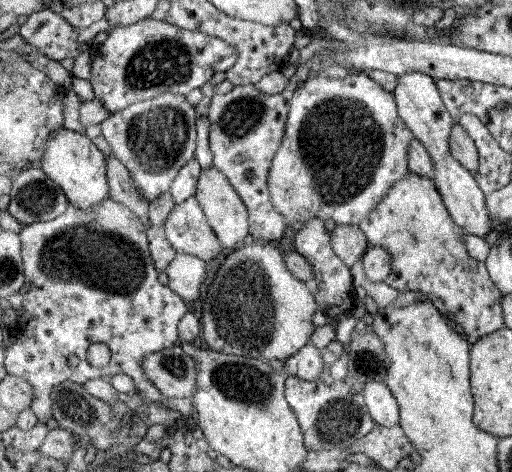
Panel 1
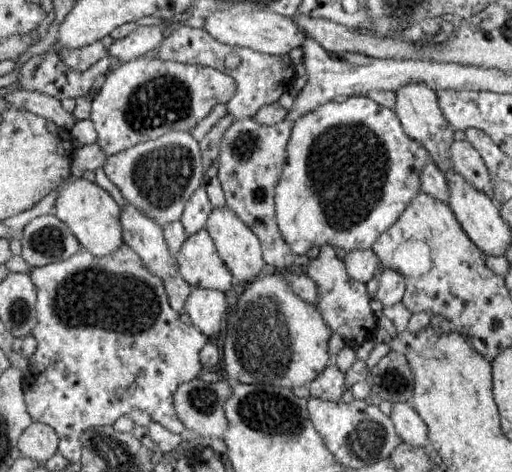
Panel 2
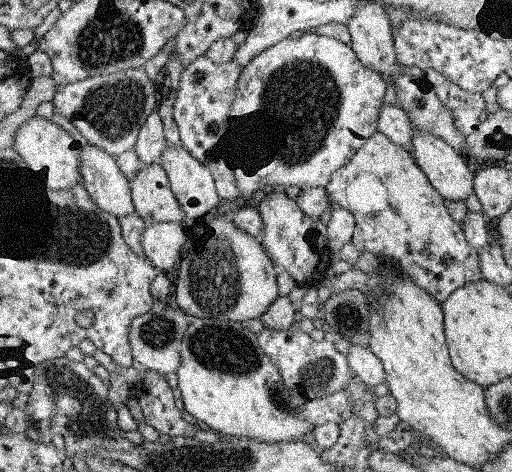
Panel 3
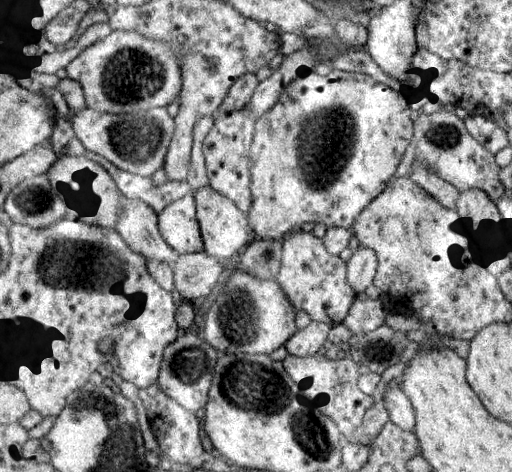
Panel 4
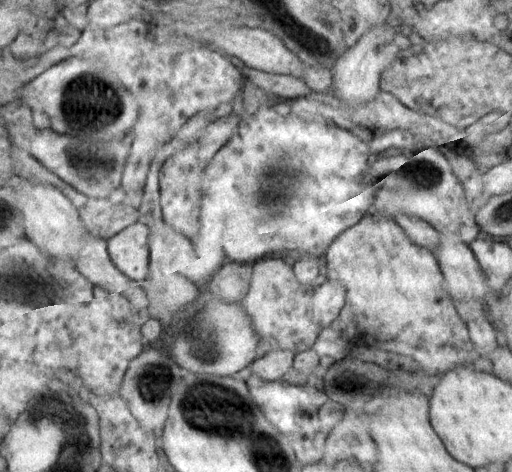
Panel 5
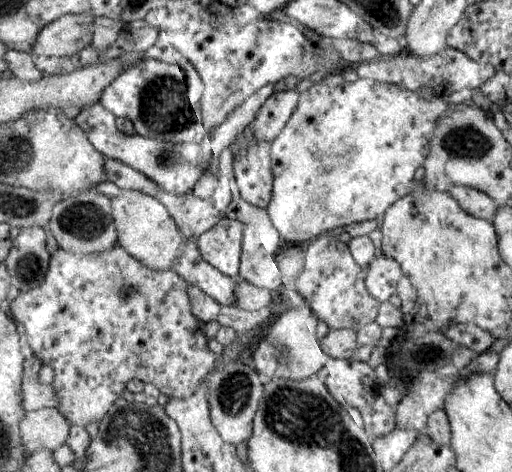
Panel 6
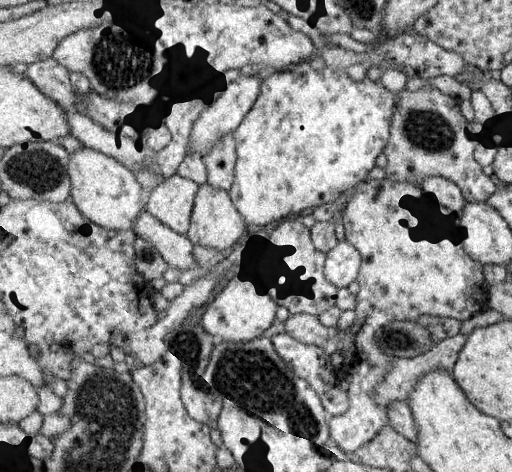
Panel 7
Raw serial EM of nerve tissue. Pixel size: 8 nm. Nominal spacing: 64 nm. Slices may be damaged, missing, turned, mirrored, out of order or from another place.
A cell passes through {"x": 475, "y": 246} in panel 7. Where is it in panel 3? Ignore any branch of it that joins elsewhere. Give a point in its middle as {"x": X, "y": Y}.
{"x": 452, "y": 174}

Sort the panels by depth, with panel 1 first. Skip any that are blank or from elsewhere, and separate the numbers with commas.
1, 2, 3, 4, 5, 6, 7

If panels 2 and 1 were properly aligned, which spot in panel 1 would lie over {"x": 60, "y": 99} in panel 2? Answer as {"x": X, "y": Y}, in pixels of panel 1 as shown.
{"x": 58, "y": 58}

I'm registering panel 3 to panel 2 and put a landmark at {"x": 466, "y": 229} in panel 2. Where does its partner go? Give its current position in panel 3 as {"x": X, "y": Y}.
{"x": 419, "y": 165}

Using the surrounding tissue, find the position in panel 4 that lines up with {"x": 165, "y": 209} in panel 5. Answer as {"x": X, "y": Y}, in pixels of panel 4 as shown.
{"x": 211, "y": 181}

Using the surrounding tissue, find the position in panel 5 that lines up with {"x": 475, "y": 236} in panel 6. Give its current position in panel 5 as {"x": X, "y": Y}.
{"x": 420, "y": 269}

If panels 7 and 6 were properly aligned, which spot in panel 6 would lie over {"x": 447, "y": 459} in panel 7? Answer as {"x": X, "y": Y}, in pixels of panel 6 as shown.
{"x": 491, "y": 471}

